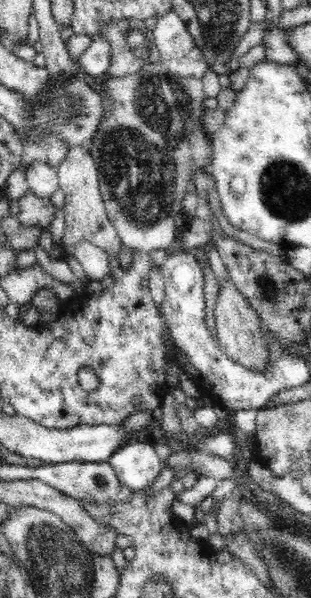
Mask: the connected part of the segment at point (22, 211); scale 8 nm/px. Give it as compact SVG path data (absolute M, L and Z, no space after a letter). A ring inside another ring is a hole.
M27 192L18 199L19 214L17 215L17 221L23 226L36 226L39 225L43 229L51 225L56 212L63 212L57 210L51 203L49 198L37 197L33 192Z

